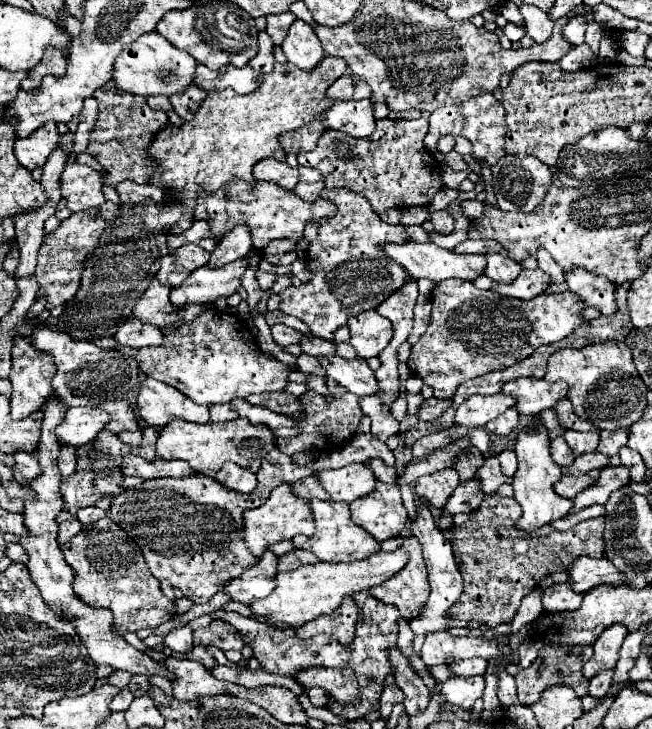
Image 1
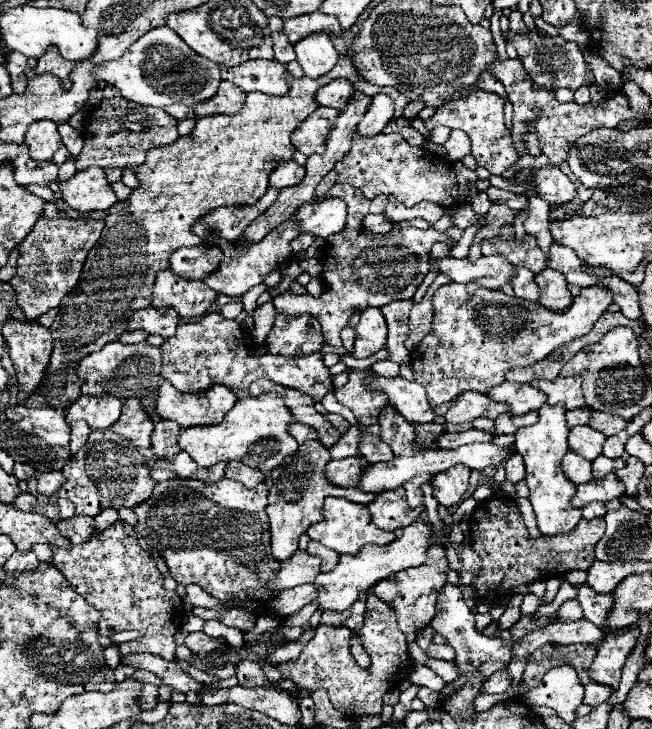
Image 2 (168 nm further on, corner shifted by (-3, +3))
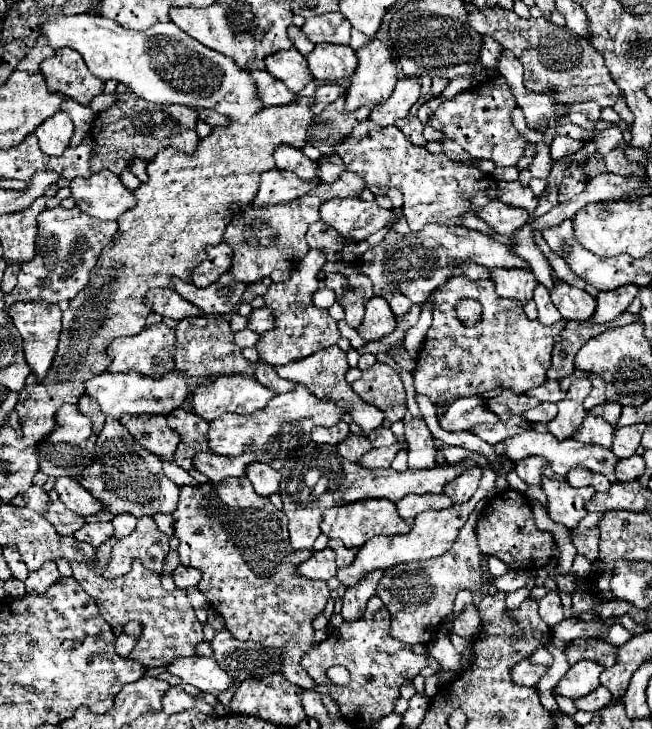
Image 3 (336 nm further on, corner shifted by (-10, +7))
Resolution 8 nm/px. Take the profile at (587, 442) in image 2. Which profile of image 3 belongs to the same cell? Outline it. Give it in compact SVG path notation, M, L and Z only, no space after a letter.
M587 415L585 421L579 425L579 429L575 431L573 439L581 441L581 443L595 443L595 445L611 447L613 433L615 433L613 425L609 425L605 419L595 417L595 415Z

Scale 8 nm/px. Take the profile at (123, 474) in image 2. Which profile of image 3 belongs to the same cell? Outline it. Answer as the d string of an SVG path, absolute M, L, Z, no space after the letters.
M107 417L107 423L99 433L95 453L95 461L83 471L81 485L95 499L103 501L107 511L113 511L117 515L129 513L133 517L175 511L179 501L179 487L165 477L161 459L153 453L147 453L147 449L143 449L131 437L131 433L127 433L119 419Z

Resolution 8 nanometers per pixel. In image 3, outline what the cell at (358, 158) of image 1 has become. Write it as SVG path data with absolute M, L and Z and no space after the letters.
M370 120L360 122L349 139L337 147L337 153L347 171L365 179L367 189L373 195L383 195L391 187L397 187L403 193L403 215L411 231L421 231L429 223L447 227L461 225L465 213L479 215L479 209L491 199L497 199L497 181L491 175L471 169L469 165L453 163L443 155L433 155L425 147L409 143L394 125L383 128Z

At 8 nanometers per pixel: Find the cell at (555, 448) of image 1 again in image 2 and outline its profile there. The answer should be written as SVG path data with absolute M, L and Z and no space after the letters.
M568 451L562 459L562 471L564 475L572 481L572 483L586 483L592 479L592 471L590 471L590 461L586 461L584 457L580 457L574 451Z

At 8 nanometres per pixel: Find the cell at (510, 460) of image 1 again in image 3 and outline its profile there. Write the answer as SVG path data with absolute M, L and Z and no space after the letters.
M529 457L519 461L515 465L515 471L527 485L541 485L541 477L549 475L547 461L543 461L541 457Z

